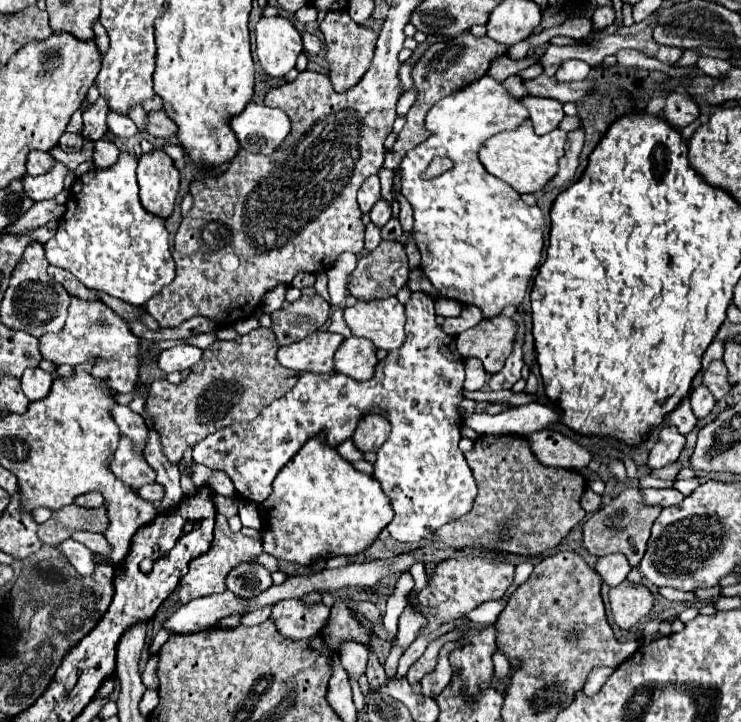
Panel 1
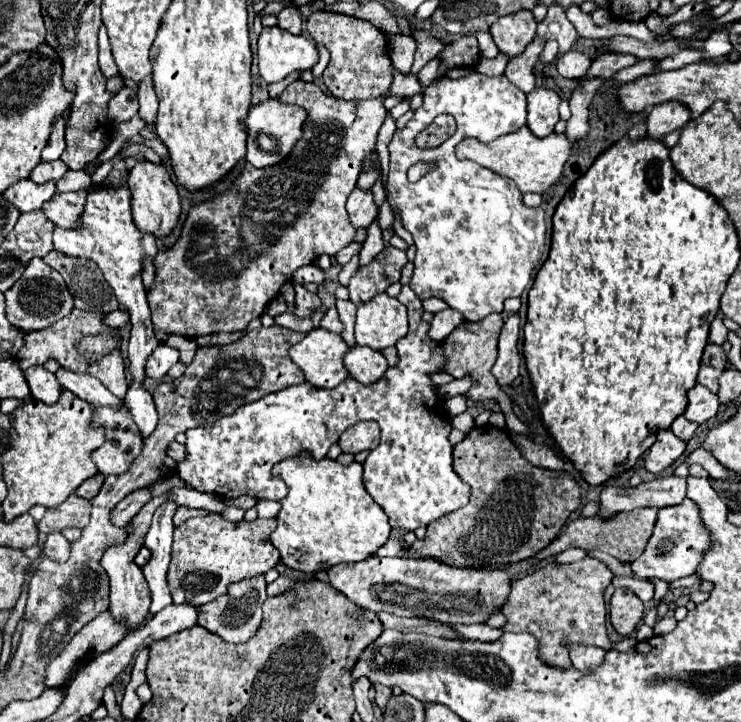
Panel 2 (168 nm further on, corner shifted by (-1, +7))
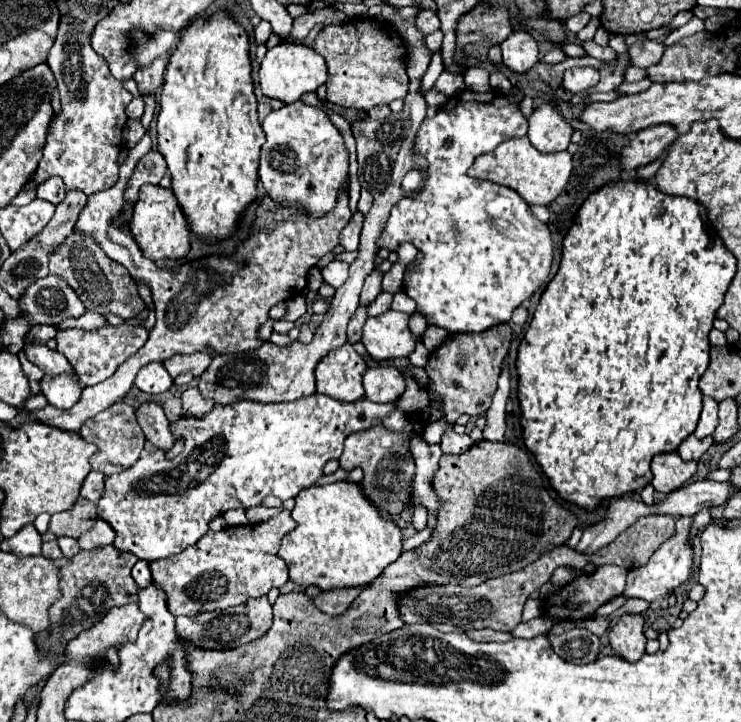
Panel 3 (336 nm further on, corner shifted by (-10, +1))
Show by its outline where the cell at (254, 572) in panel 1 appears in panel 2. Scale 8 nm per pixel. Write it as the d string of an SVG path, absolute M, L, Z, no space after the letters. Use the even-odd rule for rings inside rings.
M257 576L255 580L243 580L239 584L231 584L227 596L219 596L219 600L197 608L197 612L199 612L197 624L203 626L205 630L209 630L211 634L221 636L225 642L249 640L261 624L261 604L267 598L265 586L267 586L267 582L263 576Z

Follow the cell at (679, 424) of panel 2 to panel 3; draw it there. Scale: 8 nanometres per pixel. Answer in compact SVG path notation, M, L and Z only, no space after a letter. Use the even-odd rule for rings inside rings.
M690 434L688 438L684 438L684 442L678 446L678 454L684 458L684 460L698 460L708 448L710 444L714 442L712 436L708 438L696 438L694 434Z

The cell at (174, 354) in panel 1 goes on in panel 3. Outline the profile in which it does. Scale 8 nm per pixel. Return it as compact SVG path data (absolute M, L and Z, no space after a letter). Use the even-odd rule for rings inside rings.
M150 362L138 372L134 386L146 394L162 394L172 386L172 376L164 368L164 362Z

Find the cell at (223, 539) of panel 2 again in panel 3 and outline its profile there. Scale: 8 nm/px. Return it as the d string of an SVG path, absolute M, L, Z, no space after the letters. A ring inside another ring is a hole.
M282 510L278 516L272 516L262 524L246 524L246 526L226 526L220 532L206 532L194 546L188 546L180 554L156 560L150 564L152 578L166 590L168 594L168 610L174 616L192 616L210 610L222 610L230 606L238 606L248 598L258 598L270 592L270 588L280 588L288 580L288 566L278 556L280 540L284 534L296 528L296 522L290 518L290 512Z

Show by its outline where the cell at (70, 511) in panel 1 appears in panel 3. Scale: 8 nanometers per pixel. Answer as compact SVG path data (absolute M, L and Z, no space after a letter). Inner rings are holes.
M78 498L70 510L52 516L48 530L54 532L56 538L60 536L80 538L80 534L84 534L94 524L96 524L96 504L88 502L86 498Z

